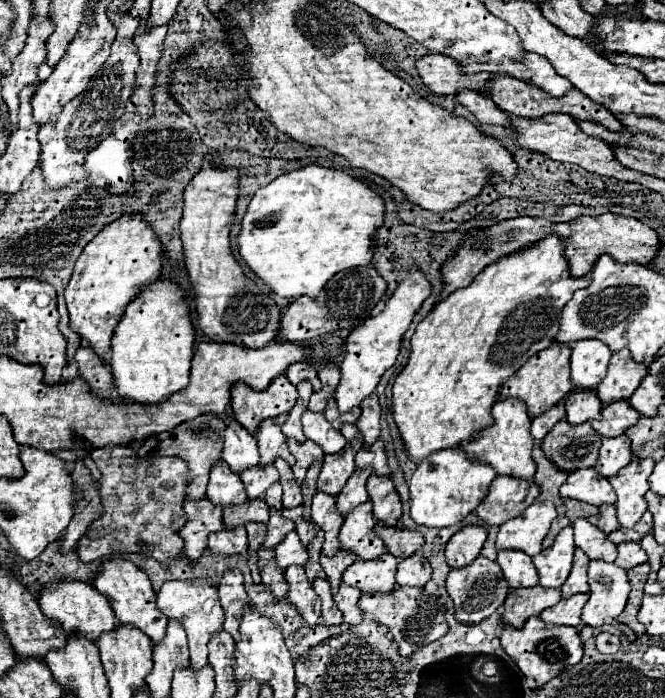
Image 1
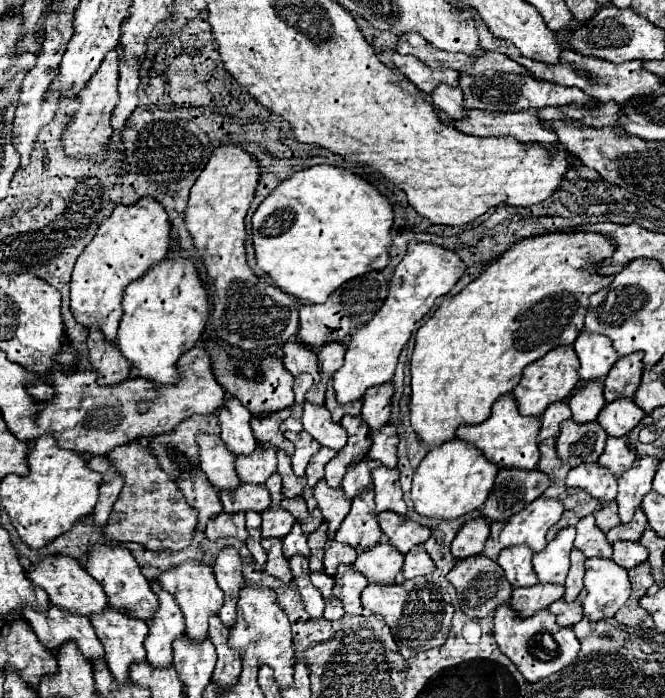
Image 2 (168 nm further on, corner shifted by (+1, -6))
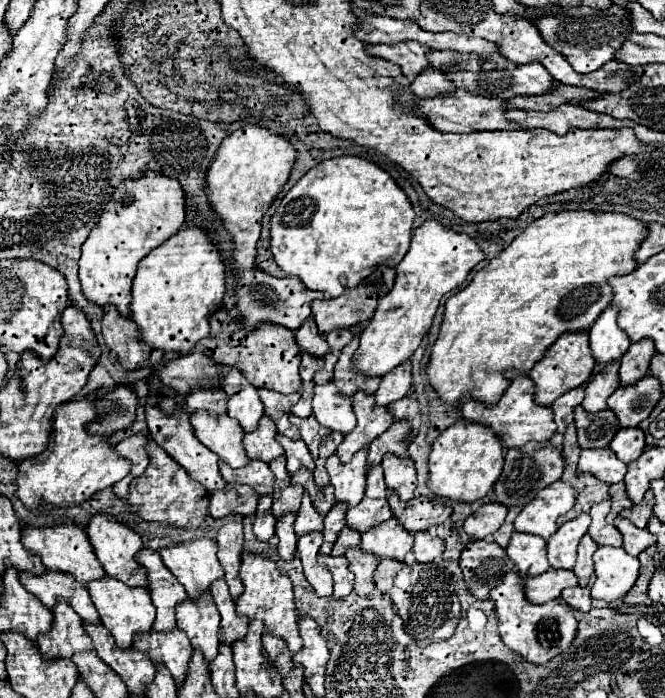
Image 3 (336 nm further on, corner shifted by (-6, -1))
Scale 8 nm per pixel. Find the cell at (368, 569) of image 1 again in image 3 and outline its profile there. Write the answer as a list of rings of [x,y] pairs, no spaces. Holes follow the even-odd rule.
[[[395,517],[371,527],[369,531],[361,533],[359,547],[363,551],[371,551],[377,557],[391,557],[391,559],[405,559],[405,553],[413,547],[413,535],[399,525]]]

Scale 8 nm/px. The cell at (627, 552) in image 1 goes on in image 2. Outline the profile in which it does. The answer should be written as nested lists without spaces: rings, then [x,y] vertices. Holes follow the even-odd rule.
[[[616,542],[612,560],[618,566],[630,570],[630,568],[648,560],[648,550],[640,542]]]

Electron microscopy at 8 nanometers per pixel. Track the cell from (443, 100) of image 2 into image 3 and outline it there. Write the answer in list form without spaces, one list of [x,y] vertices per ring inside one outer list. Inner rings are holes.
[[[425,67],[421,75],[415,77],[415,81],[409,85],[409,89],[417,97],[431,97],[431,95],[443,95],[443,91],[453,91],[455,85],[439,71]]]

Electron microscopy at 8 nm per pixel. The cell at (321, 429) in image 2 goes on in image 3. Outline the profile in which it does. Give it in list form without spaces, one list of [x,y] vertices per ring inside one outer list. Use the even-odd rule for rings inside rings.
[[[329,381],[325,385],[315,387],[313,415],[323,427],[347,435],[357,425],[357,417],[353,413],[351,403],[351,397],[343,395],[335,387],[335,383]]]

